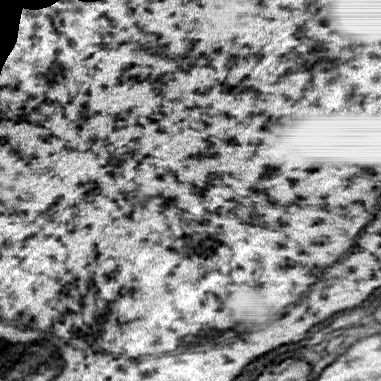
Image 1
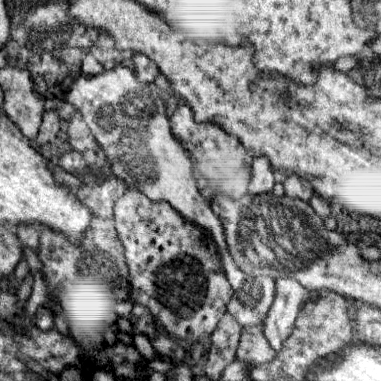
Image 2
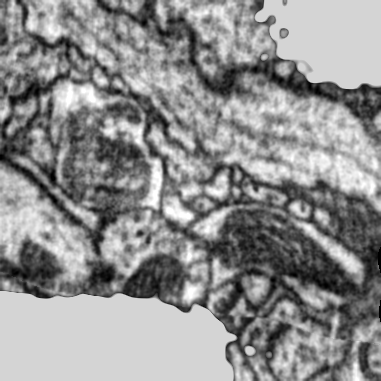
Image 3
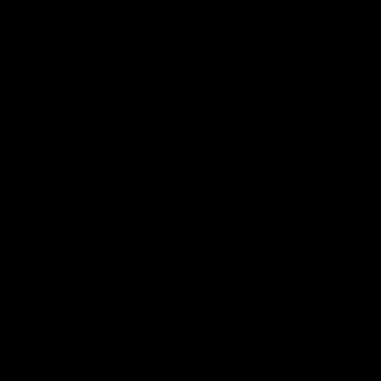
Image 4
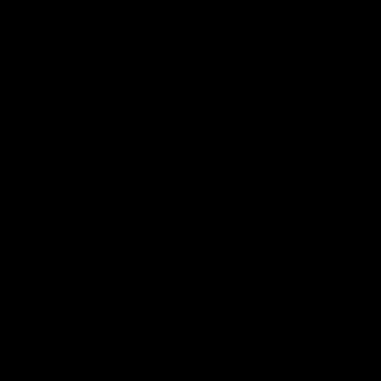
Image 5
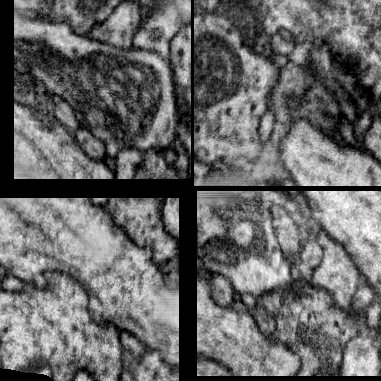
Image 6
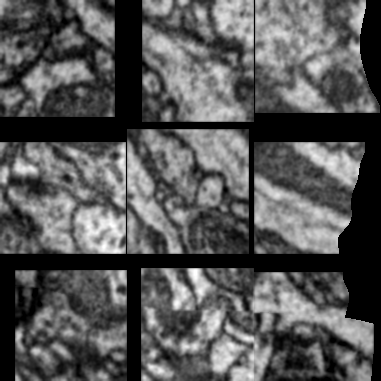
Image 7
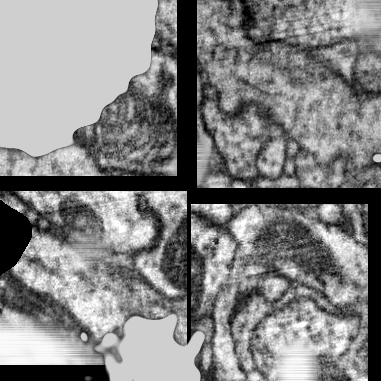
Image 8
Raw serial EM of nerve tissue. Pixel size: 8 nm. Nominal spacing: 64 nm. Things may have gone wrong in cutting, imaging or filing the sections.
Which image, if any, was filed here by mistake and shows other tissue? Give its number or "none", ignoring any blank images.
1

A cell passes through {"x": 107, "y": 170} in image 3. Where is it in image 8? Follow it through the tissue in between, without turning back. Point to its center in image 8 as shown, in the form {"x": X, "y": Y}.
{"x": 142, "y": 129}

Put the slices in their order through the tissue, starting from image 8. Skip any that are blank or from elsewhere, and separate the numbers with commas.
8, 3, 6, 2, 7

